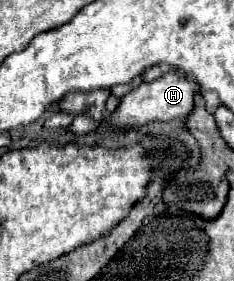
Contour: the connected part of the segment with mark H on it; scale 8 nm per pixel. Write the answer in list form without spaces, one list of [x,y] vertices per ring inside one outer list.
[[[169,68],[161,78],[153,80],[153,82],[141,82],[127,96],[123,96],[119,108],[113,112],[109,122],[113,122],[119,128],[131,128],[131,126],[141,126],[141,124],[153,122],[153,120],[167,122],[167,120],[173,120],[179,116],[187,116],[195,106],[195,92],[201,92],[197,82],[189,80],[183,72]]]

